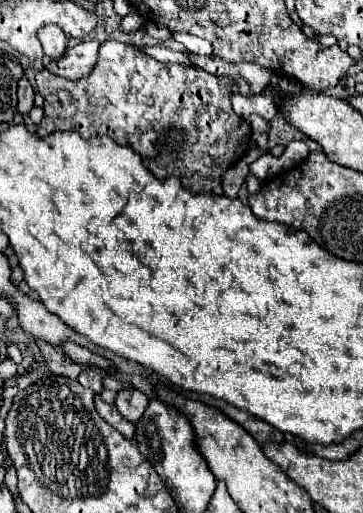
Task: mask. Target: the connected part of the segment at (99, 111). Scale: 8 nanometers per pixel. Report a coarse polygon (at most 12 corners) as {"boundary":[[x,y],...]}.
{"boundary":[[105,42],[49,70],[39,138],[133,148],[157,180],[215,192],[251,126],[231,82]]}

